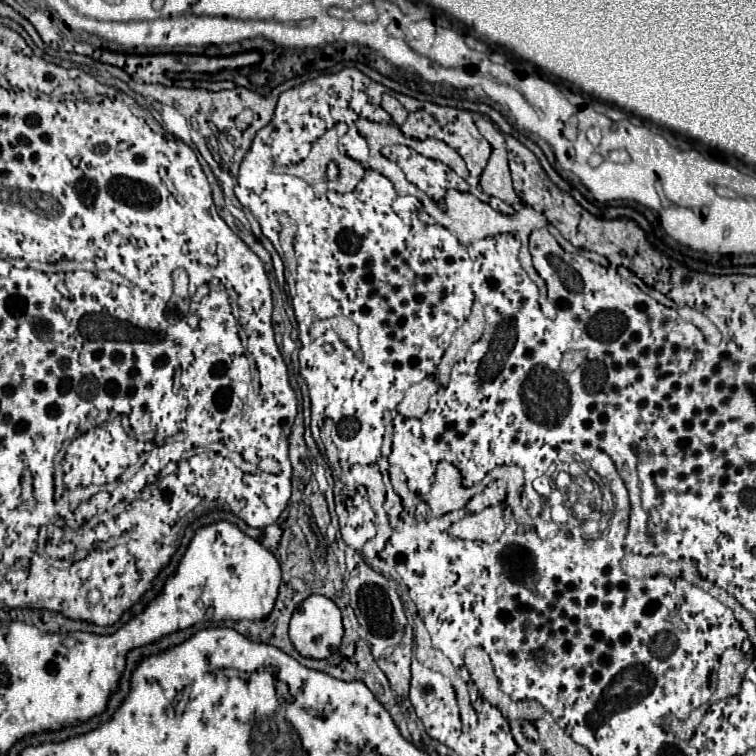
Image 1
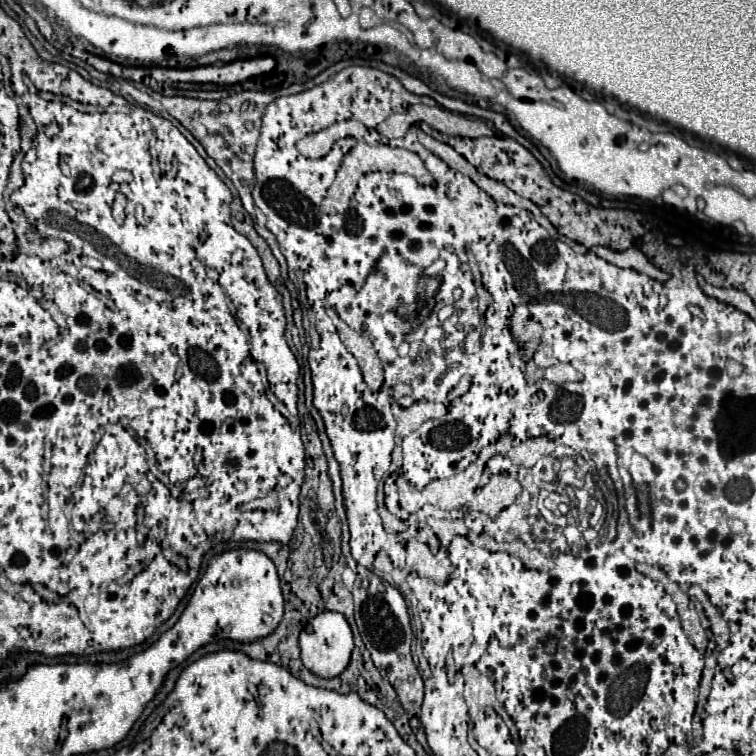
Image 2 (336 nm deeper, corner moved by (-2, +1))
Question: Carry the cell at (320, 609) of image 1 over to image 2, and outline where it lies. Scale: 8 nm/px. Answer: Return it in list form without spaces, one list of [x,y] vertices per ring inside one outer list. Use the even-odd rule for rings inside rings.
[[[320,612],[316,614],[300,632],[300,650],[302,650],[302,662],[304,666],[322,678],[334,678],[344,672],[344,668],[350,662],[350,654],[354,650],[352,642],[352,630],[346,618],[338,612]]]

